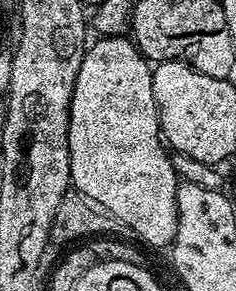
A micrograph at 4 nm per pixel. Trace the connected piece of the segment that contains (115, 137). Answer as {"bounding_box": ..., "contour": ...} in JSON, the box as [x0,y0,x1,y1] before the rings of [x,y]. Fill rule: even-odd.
{"bounding_box":[69,36,180,248],"contour":[[[109,36],[96,38],[83,54],[73,101],[69,109],[69,165],[71,187],[101,201],[127,227],[140,235],[151,247],[166,248],[175,239],[179,224],[177,189],[180,178],[171,164],[171,156],[159,130],[159,110],[153,97],[152,64],[130,38]]]}

